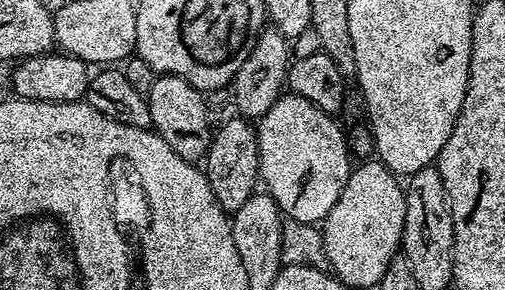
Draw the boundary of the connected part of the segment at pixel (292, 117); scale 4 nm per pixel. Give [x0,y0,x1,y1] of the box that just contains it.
[255,94,350,225]

